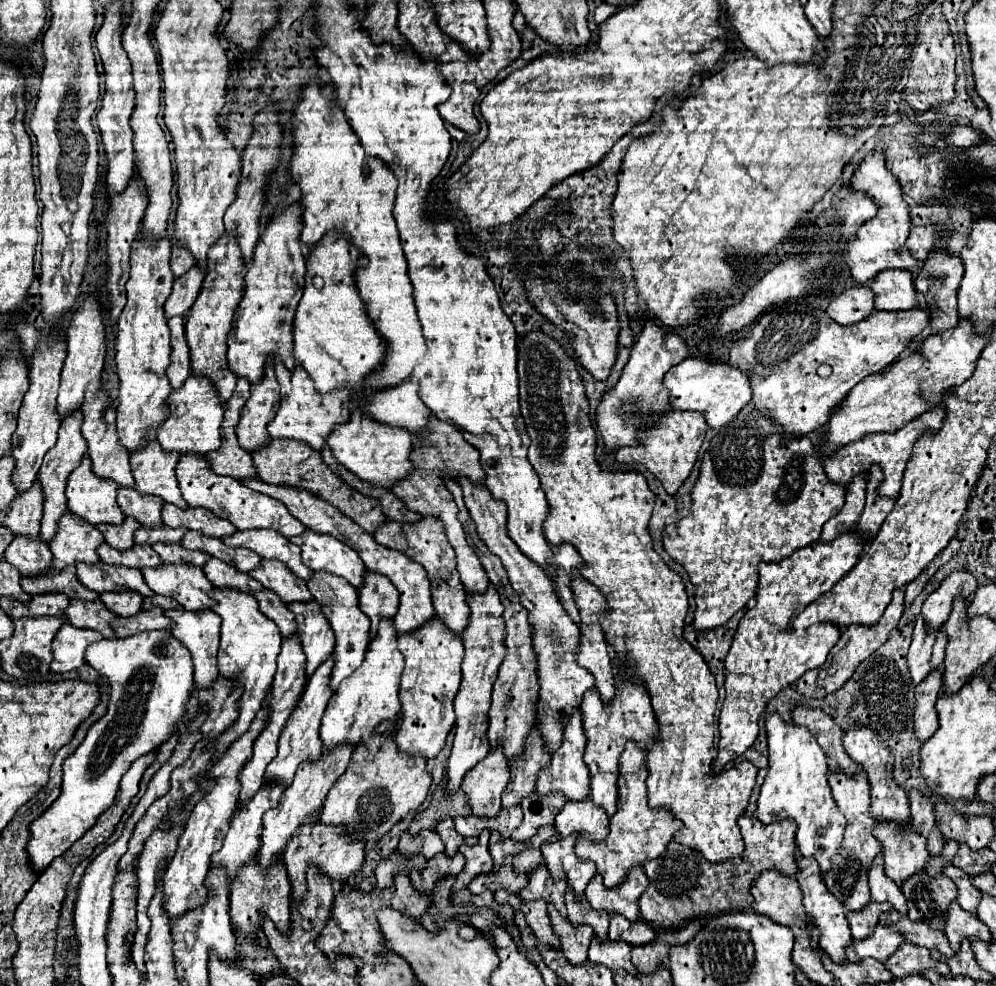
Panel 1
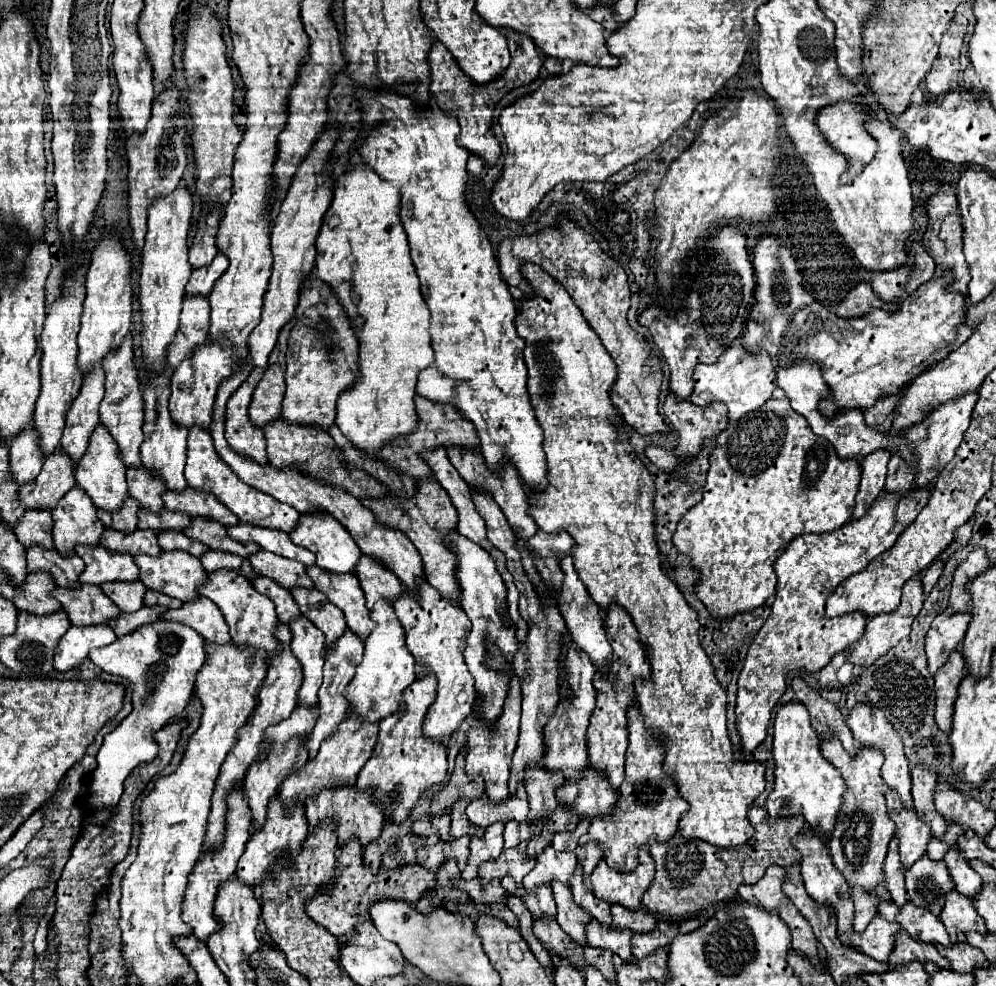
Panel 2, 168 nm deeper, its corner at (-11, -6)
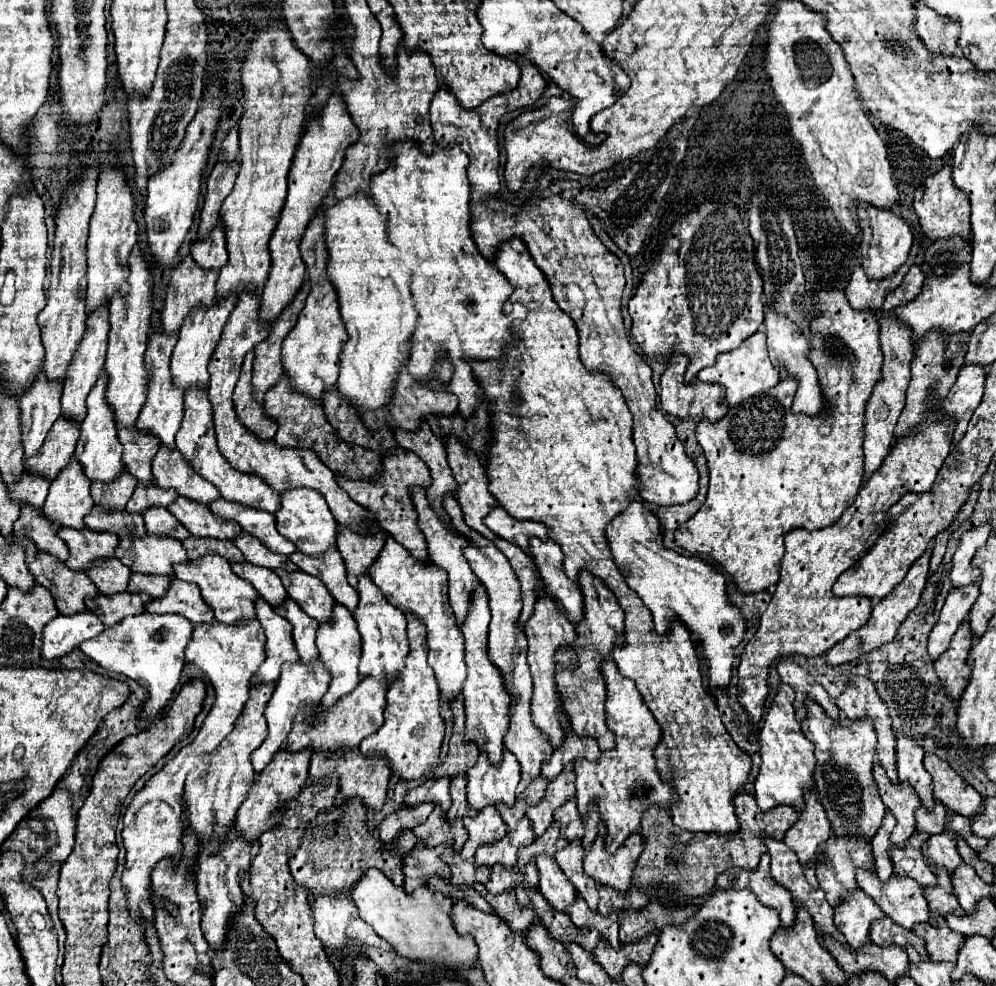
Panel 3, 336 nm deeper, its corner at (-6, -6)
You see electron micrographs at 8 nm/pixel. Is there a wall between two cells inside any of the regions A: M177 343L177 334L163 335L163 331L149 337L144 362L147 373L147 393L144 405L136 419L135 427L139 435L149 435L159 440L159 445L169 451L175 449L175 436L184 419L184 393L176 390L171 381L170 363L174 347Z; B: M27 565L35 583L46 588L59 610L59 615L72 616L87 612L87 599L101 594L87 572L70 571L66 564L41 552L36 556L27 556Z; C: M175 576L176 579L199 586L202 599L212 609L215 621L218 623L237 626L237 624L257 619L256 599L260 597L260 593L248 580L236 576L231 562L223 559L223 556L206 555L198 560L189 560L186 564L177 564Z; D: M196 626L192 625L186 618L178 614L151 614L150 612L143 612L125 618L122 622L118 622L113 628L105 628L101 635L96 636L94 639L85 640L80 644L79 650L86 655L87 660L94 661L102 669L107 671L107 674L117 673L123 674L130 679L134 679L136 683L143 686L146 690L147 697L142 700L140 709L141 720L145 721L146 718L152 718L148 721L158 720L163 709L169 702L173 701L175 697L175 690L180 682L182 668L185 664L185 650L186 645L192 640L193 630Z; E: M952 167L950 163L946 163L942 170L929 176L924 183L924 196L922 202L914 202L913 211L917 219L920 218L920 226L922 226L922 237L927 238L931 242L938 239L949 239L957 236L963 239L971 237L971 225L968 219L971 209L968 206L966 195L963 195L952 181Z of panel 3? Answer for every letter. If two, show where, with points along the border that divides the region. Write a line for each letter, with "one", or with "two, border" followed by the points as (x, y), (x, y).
A: one
B: one
C: one
D: one
E: one

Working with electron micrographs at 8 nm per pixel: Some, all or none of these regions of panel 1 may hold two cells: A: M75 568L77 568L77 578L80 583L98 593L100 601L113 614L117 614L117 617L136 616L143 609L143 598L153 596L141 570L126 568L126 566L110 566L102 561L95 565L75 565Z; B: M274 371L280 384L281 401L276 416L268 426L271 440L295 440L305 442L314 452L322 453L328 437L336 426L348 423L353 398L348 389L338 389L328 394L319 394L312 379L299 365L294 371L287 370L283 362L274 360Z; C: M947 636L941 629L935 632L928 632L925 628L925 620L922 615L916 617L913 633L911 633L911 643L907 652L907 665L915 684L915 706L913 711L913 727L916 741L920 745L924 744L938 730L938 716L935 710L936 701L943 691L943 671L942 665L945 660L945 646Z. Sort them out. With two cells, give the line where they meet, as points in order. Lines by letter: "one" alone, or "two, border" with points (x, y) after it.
A: two, border (99, 595), (104, 591), (130, 590), (139, 593), (143, 597)
B: one
C: two, border (941, 669), (934, 669), (915, 685)

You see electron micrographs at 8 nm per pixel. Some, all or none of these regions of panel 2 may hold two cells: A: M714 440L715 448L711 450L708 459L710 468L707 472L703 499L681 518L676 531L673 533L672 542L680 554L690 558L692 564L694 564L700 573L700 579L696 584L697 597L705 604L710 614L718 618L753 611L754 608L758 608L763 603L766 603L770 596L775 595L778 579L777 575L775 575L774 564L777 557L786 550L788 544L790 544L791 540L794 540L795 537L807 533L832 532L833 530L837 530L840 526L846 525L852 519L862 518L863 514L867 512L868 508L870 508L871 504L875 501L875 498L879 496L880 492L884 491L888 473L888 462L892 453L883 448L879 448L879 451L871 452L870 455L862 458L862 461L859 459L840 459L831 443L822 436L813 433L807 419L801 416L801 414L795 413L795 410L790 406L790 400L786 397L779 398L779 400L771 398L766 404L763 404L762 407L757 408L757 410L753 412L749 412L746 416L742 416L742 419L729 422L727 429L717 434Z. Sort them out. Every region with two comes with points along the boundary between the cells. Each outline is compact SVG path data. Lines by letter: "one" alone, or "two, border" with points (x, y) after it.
A: two, border (860, 461), (861, 473), (855, 494), (852, 518)

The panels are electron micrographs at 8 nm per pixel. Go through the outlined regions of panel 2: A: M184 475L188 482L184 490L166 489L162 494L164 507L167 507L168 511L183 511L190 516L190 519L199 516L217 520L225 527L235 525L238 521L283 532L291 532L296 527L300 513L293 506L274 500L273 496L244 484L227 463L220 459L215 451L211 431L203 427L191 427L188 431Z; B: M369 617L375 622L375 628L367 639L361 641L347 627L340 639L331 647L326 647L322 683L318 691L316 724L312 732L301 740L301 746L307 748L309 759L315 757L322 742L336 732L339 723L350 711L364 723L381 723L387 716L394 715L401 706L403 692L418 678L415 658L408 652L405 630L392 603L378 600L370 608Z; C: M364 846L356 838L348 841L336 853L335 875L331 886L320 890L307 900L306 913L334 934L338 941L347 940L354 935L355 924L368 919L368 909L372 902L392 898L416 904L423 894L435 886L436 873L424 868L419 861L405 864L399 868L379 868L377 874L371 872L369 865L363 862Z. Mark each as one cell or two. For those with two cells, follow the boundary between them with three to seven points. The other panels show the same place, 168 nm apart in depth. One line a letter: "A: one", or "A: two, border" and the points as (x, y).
A: two, border (188, 485), (197, 490), (204, 490), (213, 494), (239, 520)
B: two, border (364, 641), (362, 660), (355, 667), (354, 676), (343, 690), (344, 698), (350, 710)
C: one

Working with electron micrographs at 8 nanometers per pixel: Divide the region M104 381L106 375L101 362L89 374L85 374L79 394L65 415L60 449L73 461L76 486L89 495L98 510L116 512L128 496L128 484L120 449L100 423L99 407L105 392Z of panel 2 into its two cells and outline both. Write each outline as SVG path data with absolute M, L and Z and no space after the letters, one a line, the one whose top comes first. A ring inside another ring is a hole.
M100 362L89 374L85 374L79 394L65 415L60 449L72 459L73 464L79 463L86 455L90 437L100 423L99 407L105 392L104 381L106 375Z
M99 423L90 437L86 455L83 455L79 463L74 464L76 486L82 488L95 504L98 510L116 512L122 507L124 499L128 496L128 484L126 482L126 467L120 457L120 449L112 436Z

